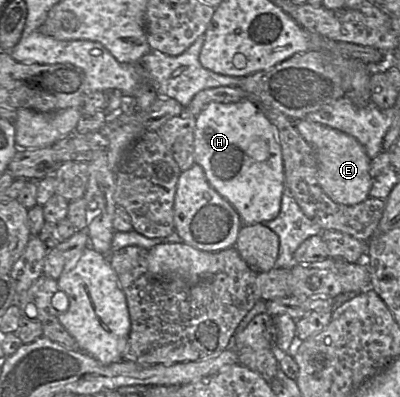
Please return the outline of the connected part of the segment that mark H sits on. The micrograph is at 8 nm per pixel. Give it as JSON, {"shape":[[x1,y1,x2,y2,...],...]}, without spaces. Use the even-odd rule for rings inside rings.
{"shape":[[244,100,235,103,210,102,207,104,196,116,194,159,195,163,203,168,209,184,237,211,243,225,264,223,278,216,281,198,285,190,282,150,276,136,275,127,256,103],[255,140,263,140,268,144,270,157,266,161,256,161,249,155,249,145]]}

